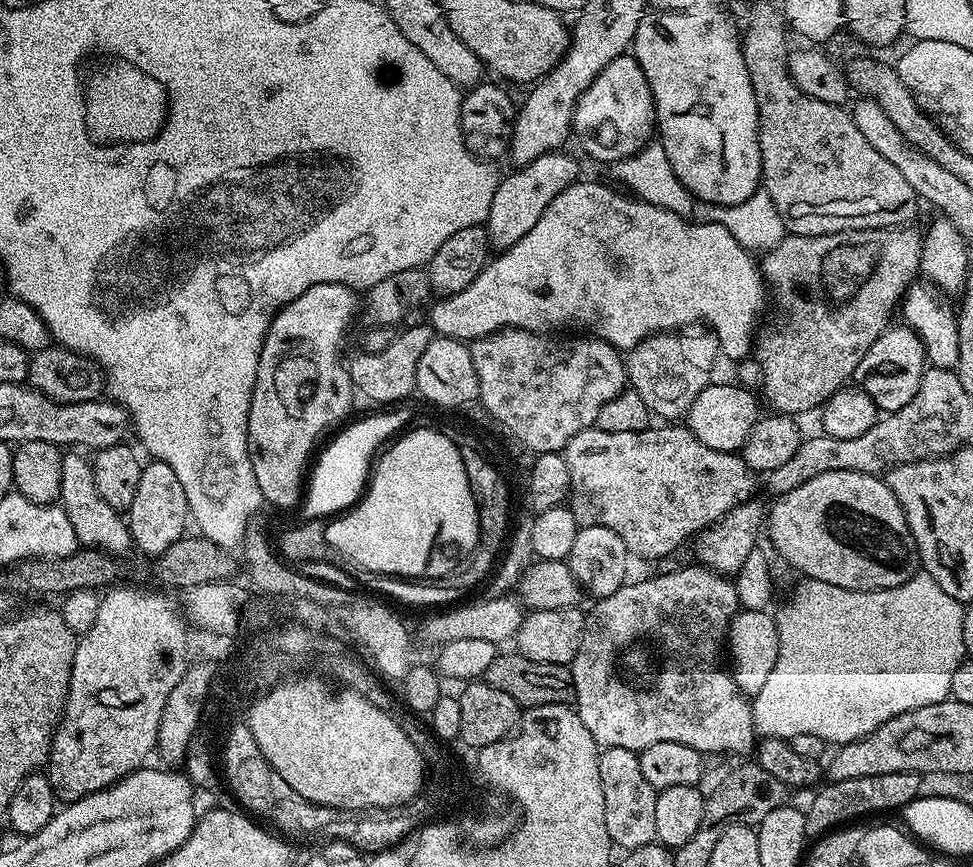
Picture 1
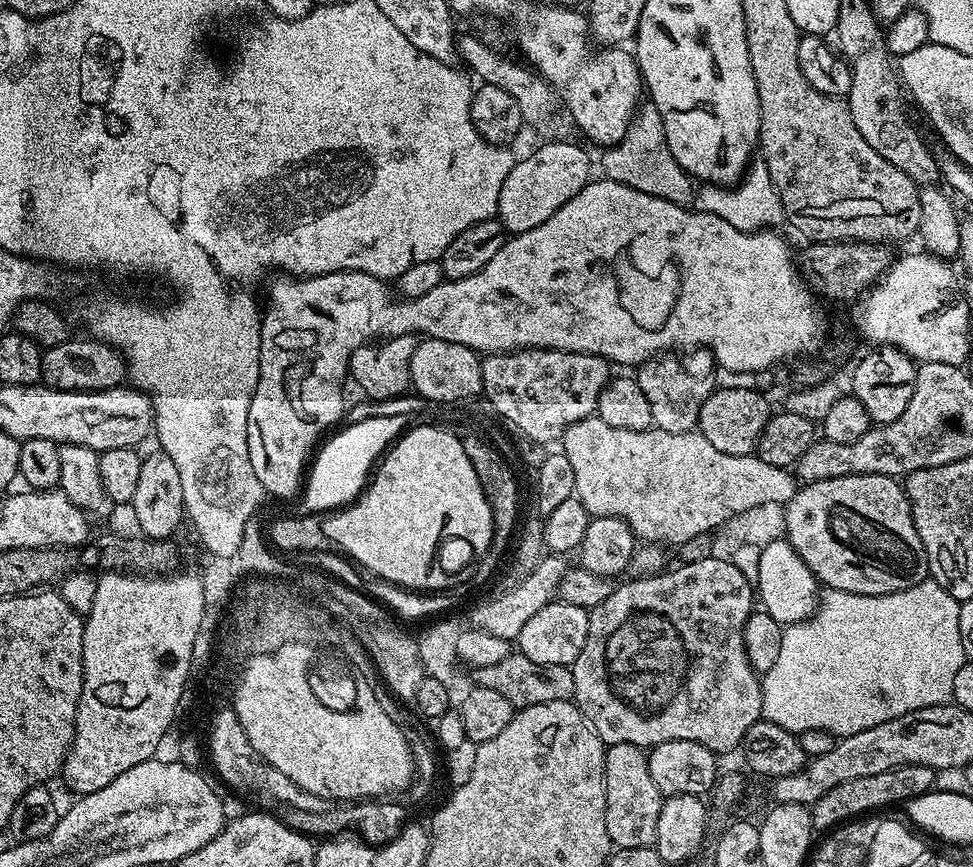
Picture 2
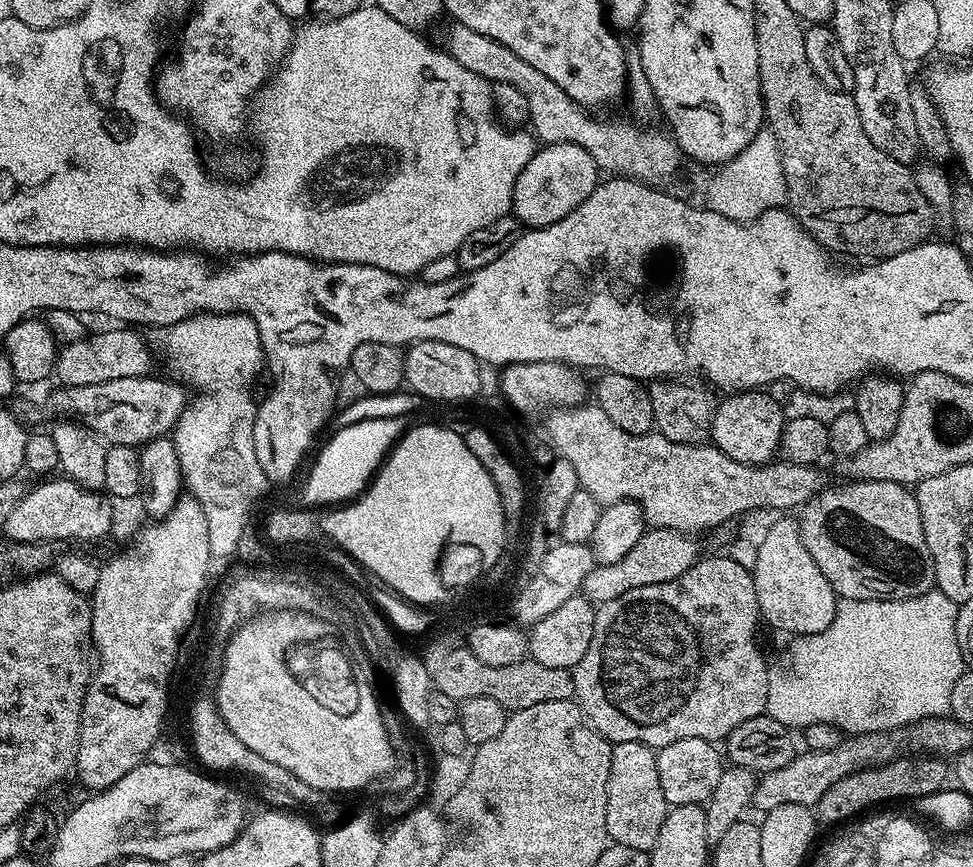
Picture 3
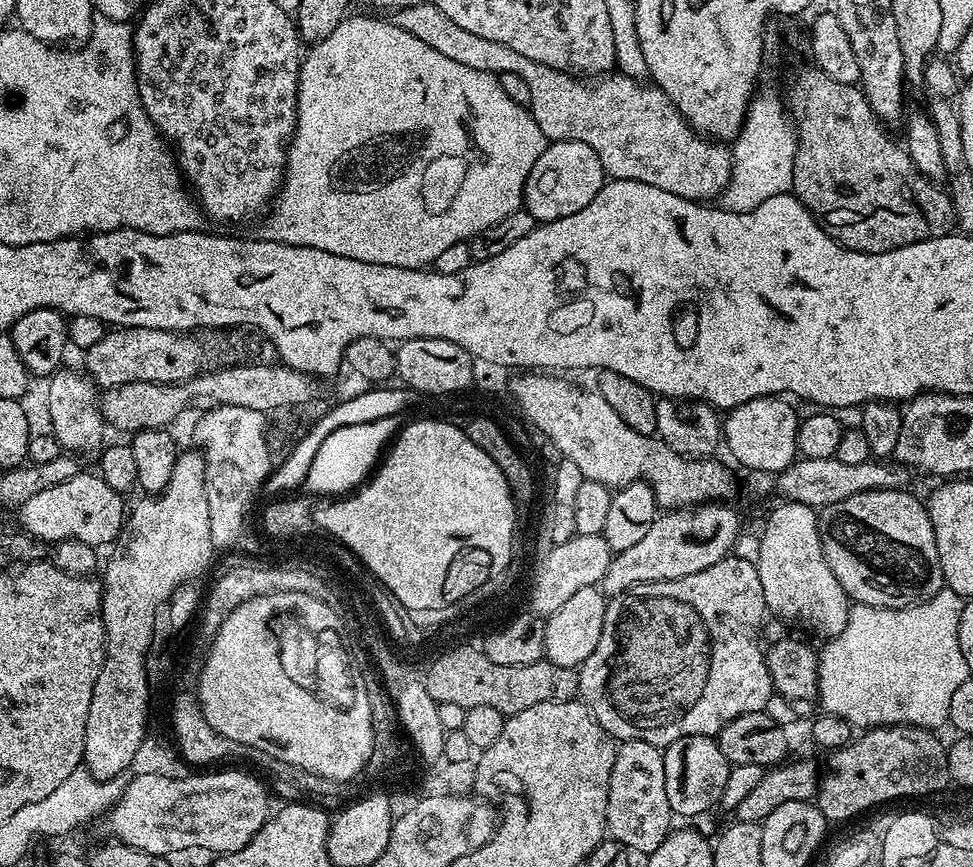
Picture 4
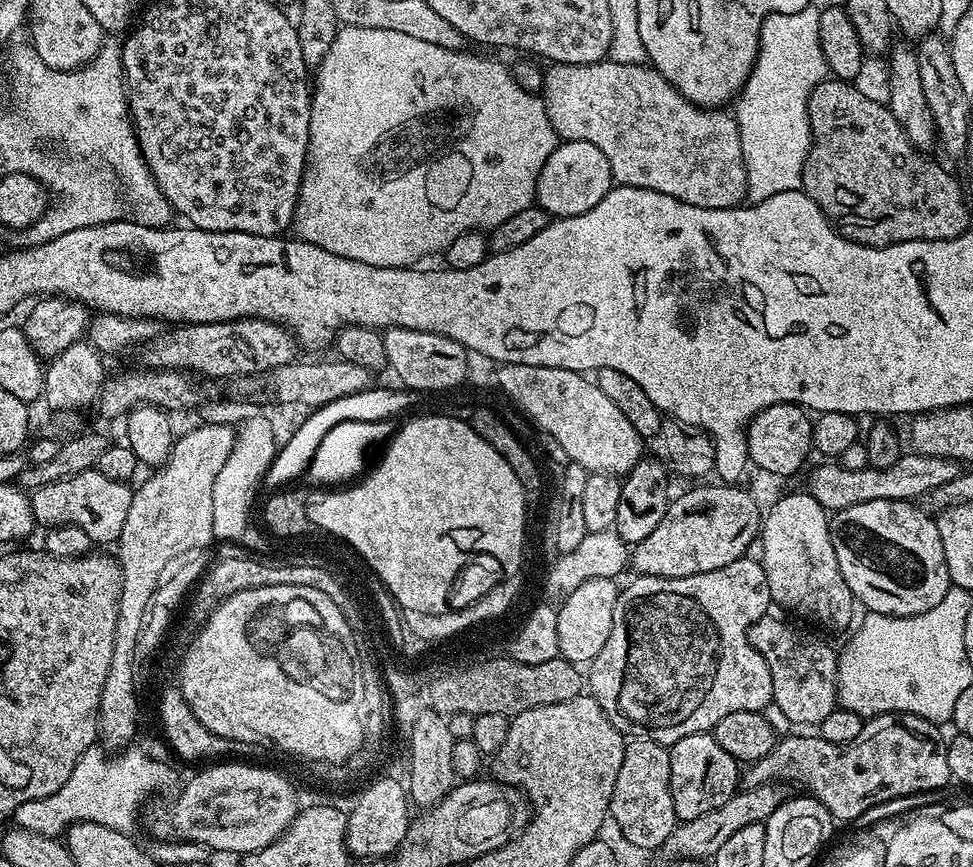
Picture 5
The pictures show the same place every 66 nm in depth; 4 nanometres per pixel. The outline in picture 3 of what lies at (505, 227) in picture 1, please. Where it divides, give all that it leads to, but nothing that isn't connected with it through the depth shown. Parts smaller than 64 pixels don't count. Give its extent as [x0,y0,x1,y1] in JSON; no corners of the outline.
[511,144,602,229]

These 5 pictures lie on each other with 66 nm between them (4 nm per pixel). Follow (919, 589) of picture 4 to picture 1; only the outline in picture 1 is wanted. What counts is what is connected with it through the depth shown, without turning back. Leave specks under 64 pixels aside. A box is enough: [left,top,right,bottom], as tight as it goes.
[766,470,921,592]

